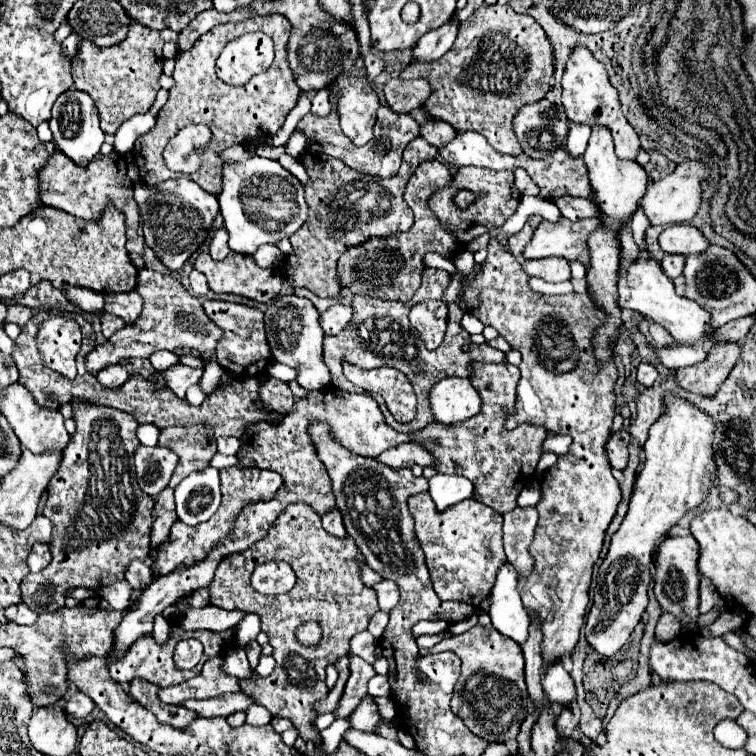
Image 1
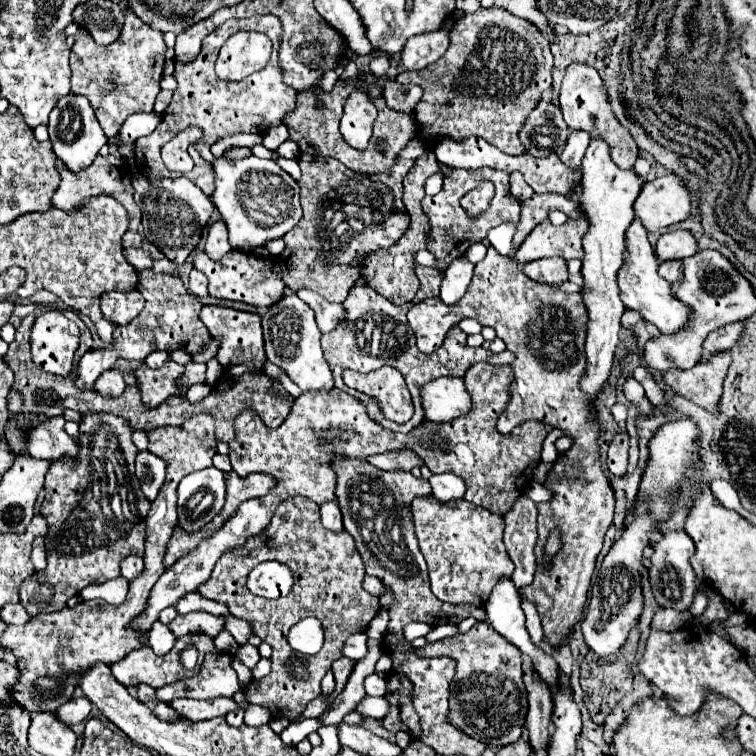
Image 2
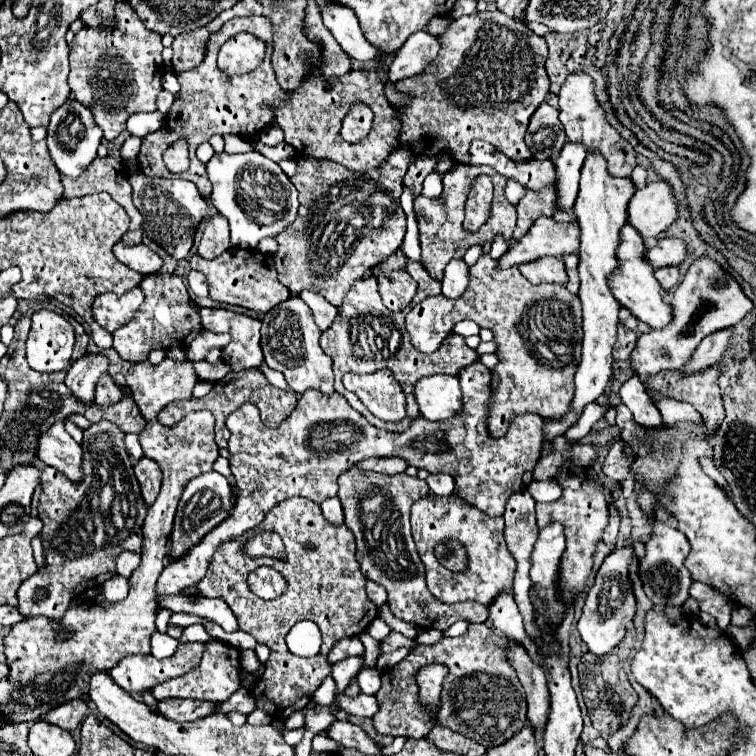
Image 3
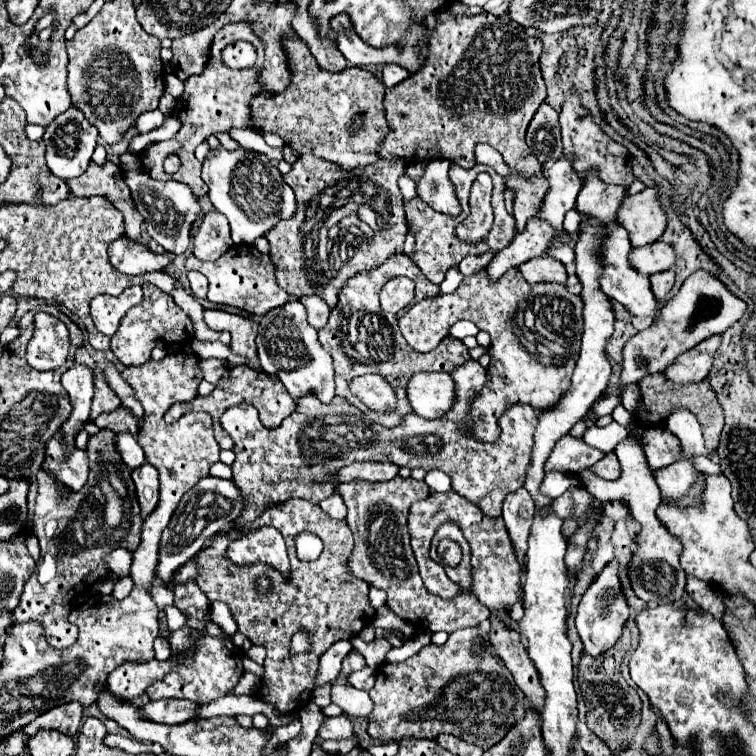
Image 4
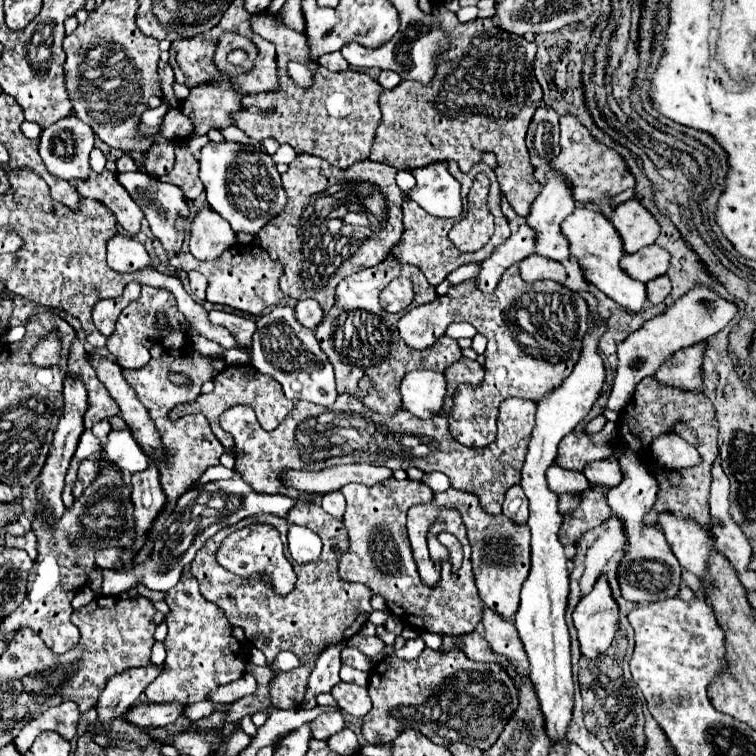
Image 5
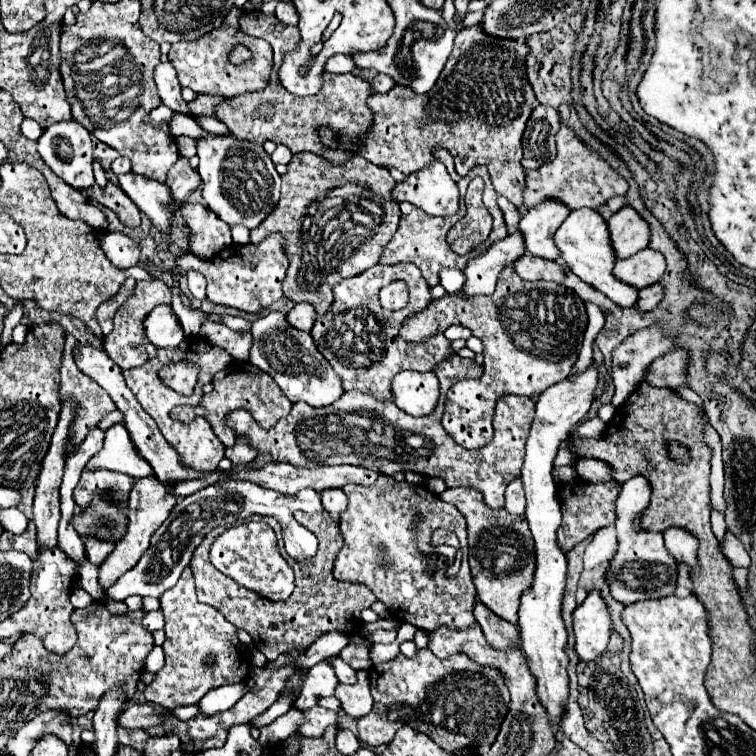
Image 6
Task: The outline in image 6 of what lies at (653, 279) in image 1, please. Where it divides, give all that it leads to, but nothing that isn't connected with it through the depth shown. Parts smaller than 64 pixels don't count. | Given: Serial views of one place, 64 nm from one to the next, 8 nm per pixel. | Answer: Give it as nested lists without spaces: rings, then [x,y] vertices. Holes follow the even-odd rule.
[[[580,208],[568,214],[568,218],[562,222],[562,226],[556,230],[554,236],[556,248],[560,248],[560,258],[564,264],[584,282],[600,290],[604,296],[608,296],[614,304],[622,308],[632,308],[638,300],[638,288],[632,288],[612,276],[614,268],[614,250],[610,246],[610,234],[604,218],[592,210],[592,208]]]

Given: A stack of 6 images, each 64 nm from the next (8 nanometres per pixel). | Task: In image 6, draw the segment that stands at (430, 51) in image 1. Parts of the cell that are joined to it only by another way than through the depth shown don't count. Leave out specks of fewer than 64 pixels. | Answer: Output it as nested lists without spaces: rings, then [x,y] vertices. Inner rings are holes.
[[[378,74],[378,76],[370,82],[370,90],[372,90],[372,94],[388,92],[392,86],[394,86],[394,80],[388,78],[388,76],[384,76],[384,74]]]

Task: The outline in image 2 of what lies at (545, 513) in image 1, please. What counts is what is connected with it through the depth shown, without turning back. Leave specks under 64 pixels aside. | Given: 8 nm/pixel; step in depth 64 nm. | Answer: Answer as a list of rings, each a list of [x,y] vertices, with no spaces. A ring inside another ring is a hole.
[[[492,246],[488,248],[488,254],[484,260],[480,260],[474,266],[474,276],[472,276],[472,284],[468,286],[466,294],[452,306],[444,304],[440,298],[428,298],[422,300],[418,304],[414,304],[408,310],[408,326],[412,328],[414,336],[416,336],[416,346],[428,354],[434,352],[446,332],[460,322],[462,318],[474,318],[478,320],[482,326],[492,326],[496,330],[496,336],[500,340],[504,340],[506,350],[510,350],[516,360],[510,364],[512,366],[512,388],[510,392],[510,402],[508,408],[504,408],[504,412],[498,416],[498,432],[500,434],[508,434],[516,424],[526,422],[526,420],[540,420],[546,426],[558,428],[562,432],[566,432],[574,444],[570,450],[562,452],[558,456],[558,460],[554,462],[554,468],[548,474],[548,488],[552,490],[554,498],[550,502],[538,504],[538,544],[536,544],[536,558],[542,562],[544,558],[540,556],[540,548],[544,548],[546,538],[550,534],[550,530],[558,528],[562,532],[562,550],[552,558],[550,566],[546,570],[536,570],[534,582],[530,586],[526,586],[522,590],[522,596],[528,598],[540,614],[542,620],[542,628],[544,628],[544,636],[552,646],[560,646],[564,634],[572,632],[572,626],[580,620],[582,616],[582,608],[586,604],[586,594],[590,588],[590,578],[596,566],[596,556],[602,550],[602,540],[604,534],[608,530],[608,526],[612,524],[612,516],[614,516],[614,490],[610,486],[610,482],[606,480],[602,468],[600,468],[600,460],[598,460],[598,436],[600,436],[600,424],[598,418],[590,418],[588,414],[588,402],[580,390],[580,376],[584,374],[586,368],[586,356],[584,356],[584,338],[586,338],[586,322],[588,322],[588,314],[586,314],[586,306],[582,302],[580,294],[566,294],[562,292],[558,286],[546,286],[546,284],[538,284],[532,282],[526,274],[522,274],[520,266],[510,260],[508,256],[500,256]]]

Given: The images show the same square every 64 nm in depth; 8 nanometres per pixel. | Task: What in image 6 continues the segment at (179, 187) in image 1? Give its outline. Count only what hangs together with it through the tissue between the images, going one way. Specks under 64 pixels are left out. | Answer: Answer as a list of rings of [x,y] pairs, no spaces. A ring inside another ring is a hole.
[[[132,172],[118,176],[118,184],[126,192],[126,196],[140,208],[140,212],[144,212],[152,220],[152,224],[158,230],[166,232],[170,228],[170,220],[176,212],[176,202],[166,184]]]

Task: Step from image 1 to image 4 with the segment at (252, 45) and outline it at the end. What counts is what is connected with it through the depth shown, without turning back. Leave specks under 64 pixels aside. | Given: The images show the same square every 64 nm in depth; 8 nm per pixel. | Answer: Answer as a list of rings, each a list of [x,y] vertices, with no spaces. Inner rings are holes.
[[[234,42],[228,48],[224,48],[222,52],[222,60],[228,68],[234,70],[242,70],[242,68],[250,68],[256,62],[256,52],[248,42]]]

